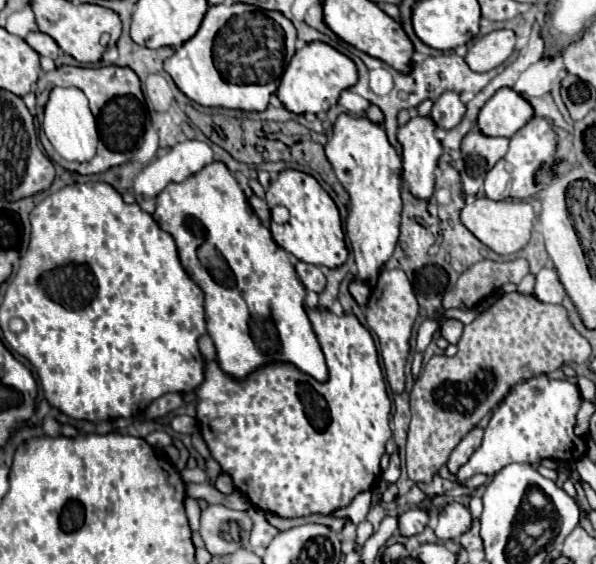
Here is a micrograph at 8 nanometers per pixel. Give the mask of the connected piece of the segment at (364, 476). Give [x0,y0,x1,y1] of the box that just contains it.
[196,309,392,519]

